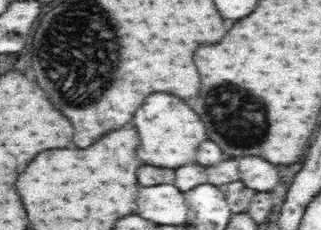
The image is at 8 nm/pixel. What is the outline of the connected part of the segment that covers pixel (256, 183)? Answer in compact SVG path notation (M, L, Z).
M260 156L238 158L242 182L258 192L270 192L278 184L278 168Z

